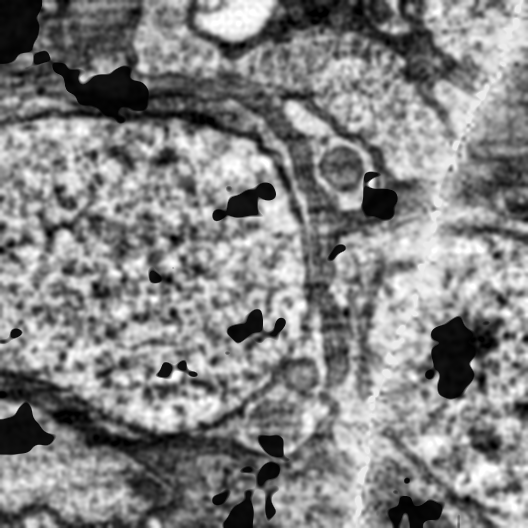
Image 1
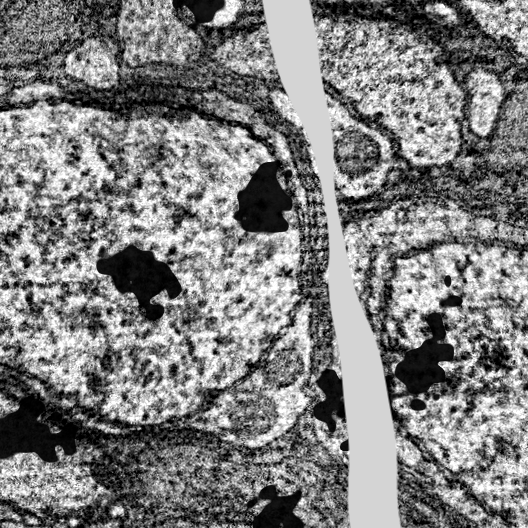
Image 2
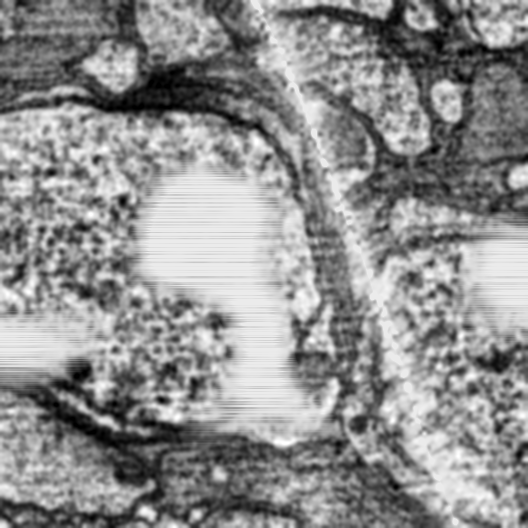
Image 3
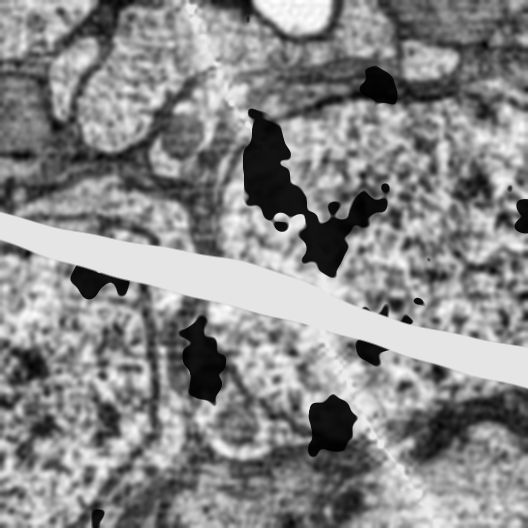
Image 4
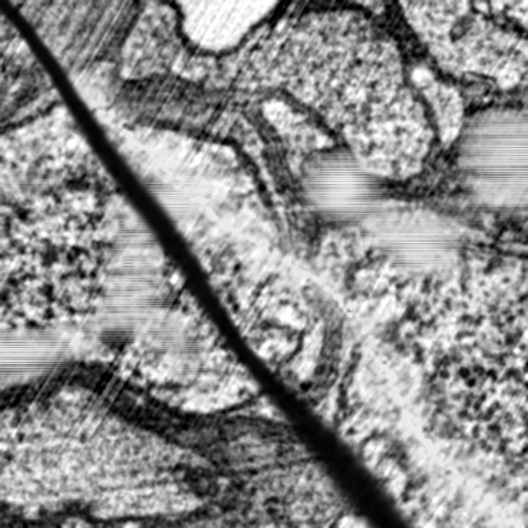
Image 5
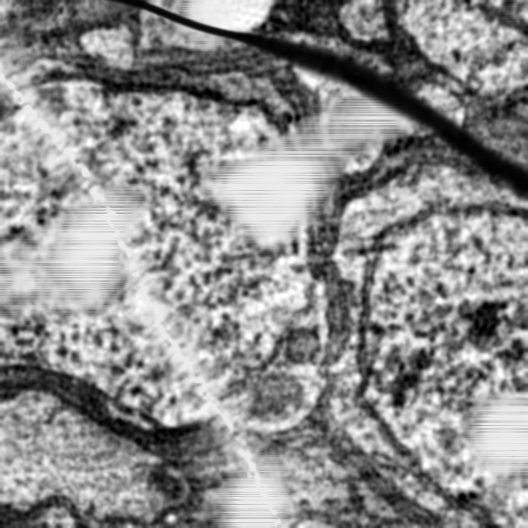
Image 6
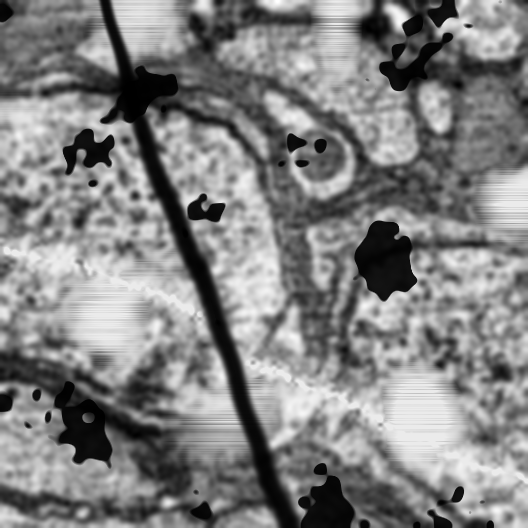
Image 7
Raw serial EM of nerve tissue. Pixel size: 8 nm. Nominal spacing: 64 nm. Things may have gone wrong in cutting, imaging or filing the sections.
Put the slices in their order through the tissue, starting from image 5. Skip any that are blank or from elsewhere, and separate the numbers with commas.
5, 4, 6, 1, 2, 7, 3

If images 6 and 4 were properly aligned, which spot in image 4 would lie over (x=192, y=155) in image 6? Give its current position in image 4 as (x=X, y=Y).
(x=347, y=154)

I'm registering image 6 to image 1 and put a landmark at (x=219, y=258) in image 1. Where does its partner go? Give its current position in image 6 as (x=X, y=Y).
(x=223, y=226)

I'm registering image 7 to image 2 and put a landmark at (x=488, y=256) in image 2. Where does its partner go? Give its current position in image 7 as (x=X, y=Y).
(x=459, y=256)

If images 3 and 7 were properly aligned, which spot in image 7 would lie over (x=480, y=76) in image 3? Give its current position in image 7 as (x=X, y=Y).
(x=467, y=83)

